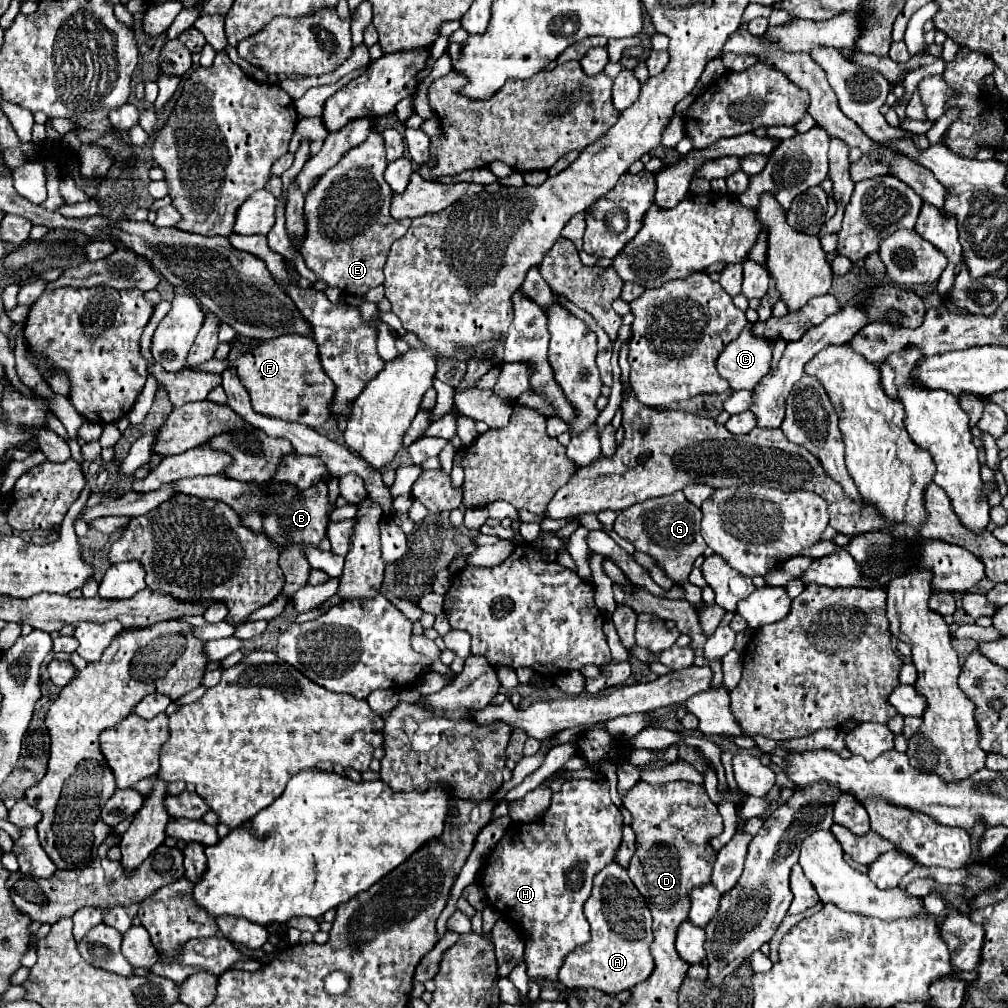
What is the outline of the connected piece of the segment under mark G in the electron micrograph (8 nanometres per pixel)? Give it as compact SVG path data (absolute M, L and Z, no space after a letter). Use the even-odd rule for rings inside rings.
M676 491L668 497L650 499L620 511L614 523L614 531L622 539L630 541L638 551L650 555L666 573L666 577L672 579L676 585L680 585L688 579L694 561L706 549L706 543L700 535L700 521L702 521L702 511L690 501L686 501L686 495L682 491Z

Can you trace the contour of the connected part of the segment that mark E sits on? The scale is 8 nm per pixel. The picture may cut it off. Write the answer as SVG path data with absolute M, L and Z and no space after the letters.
M370 133L362 145L350 149L306 195L306 241L300 253L306 267L312 269L320 281L328 287L338 287L346 295L364 295L384 283L382 269L390 245L410 227L410 219L394 221L394 217L390 217L392 189L384 181L384 169L382 135Z

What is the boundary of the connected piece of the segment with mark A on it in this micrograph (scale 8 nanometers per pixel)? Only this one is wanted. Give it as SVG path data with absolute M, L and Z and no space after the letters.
M612 861L594 875L594 887L584 905L584 915L592 927L592 937L586 945L572 949L562 961L558 971L562 985L568 989L594 987L612 995L632 989L652 973L654 959L648 949L652 941L652 917L626 867Z

